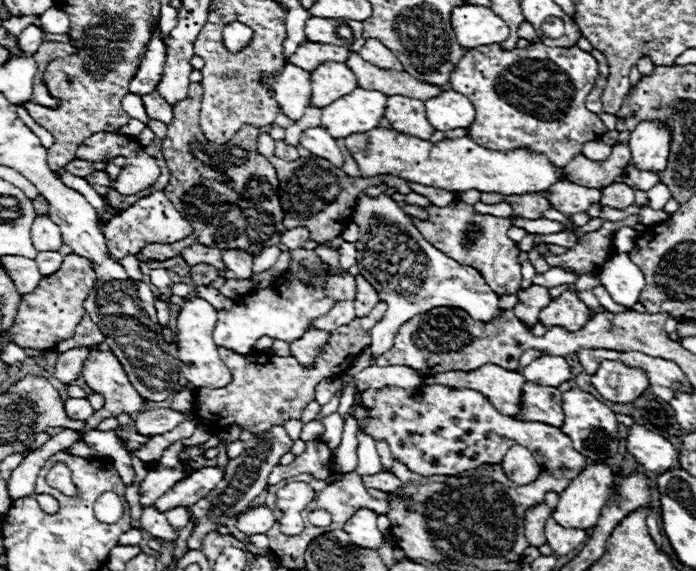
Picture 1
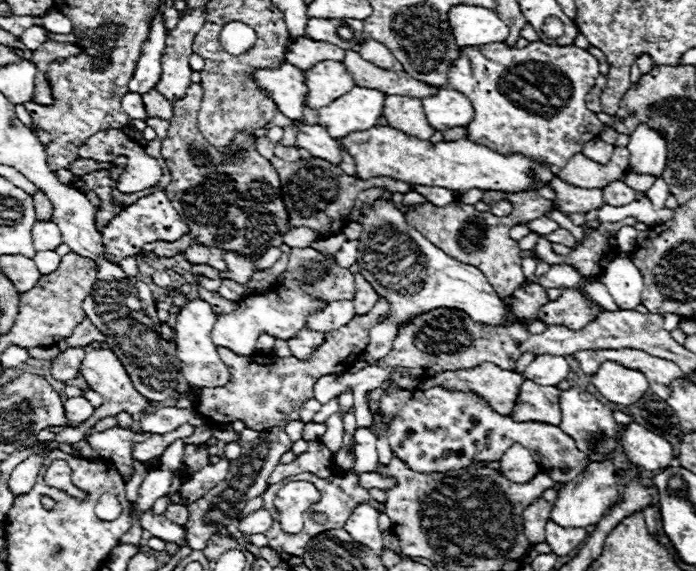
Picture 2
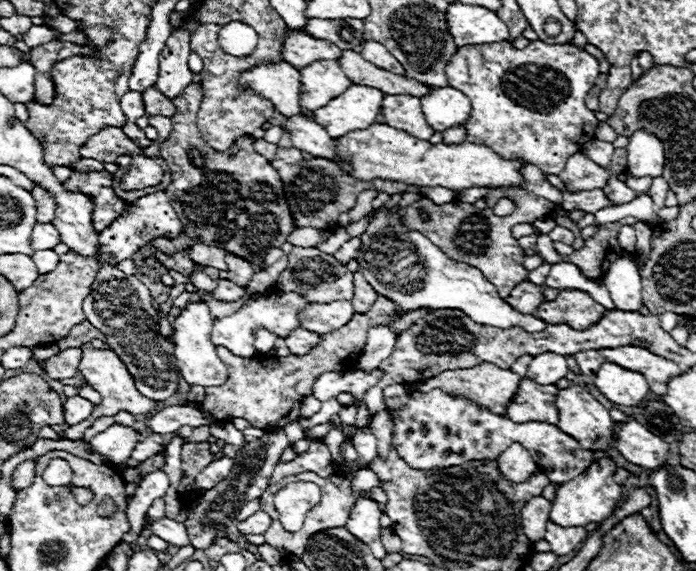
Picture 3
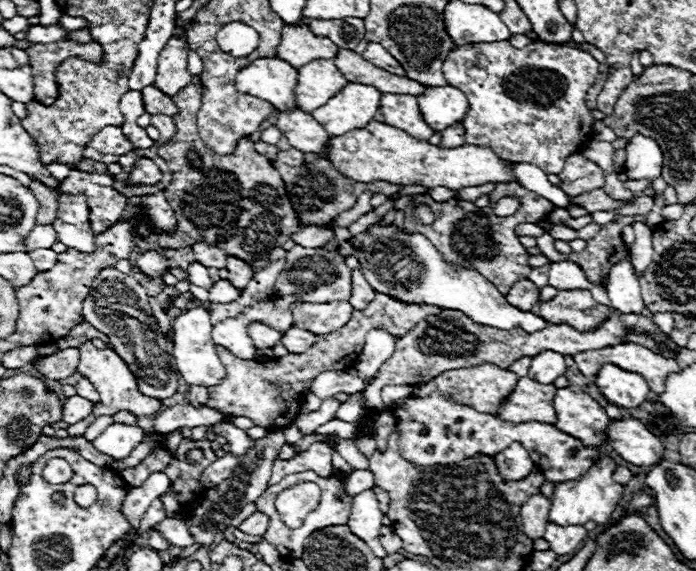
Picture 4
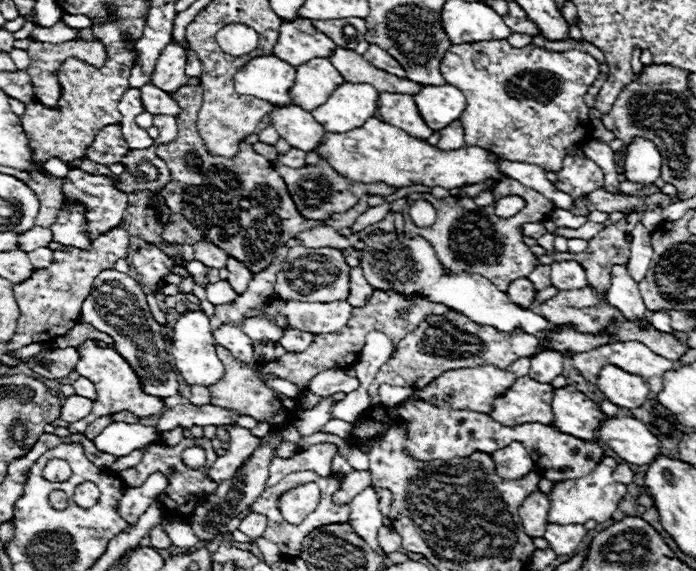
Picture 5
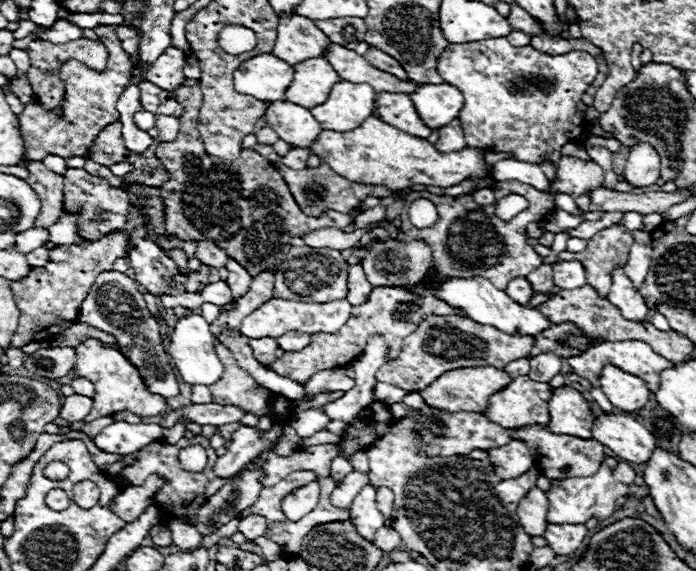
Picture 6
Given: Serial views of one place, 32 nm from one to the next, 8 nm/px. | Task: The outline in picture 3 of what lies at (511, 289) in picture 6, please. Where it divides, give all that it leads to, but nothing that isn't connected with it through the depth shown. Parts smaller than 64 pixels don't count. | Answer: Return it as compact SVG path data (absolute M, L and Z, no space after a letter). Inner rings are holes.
M524 280L514 286L510 296L506 298L508 304L512 304L518 312L534 312L540 302L544 302L542 288L532 284L530 280Z

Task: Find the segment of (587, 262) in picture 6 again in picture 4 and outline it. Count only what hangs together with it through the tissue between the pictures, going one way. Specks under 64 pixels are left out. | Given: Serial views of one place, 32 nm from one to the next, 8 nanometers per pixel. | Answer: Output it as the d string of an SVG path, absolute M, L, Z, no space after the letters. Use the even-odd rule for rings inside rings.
M618 220L614 224L604 226L592 240L588 240L588 246L582 252L572 252L572 254L560 254L550 246L550 234L544 234L536 238L536 246L542 250L544 256L548 256L552 262L560 260L572 260L584 268L586 278L596 284L606 288L608 284L608 274L610 268L622 260L628 258L630 250L622 242L622 228L626 226L624 220Z

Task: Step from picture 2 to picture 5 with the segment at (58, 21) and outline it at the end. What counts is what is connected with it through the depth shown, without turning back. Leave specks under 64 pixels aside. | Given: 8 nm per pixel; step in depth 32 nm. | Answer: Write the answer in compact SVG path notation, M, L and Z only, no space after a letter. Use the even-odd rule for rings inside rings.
M66 14L66 16L62 16L62 20L68 24L68 26L72 26L72 28L92 28L94 26L94 20L92 18L88 18L88 16L74 16L74 14Z

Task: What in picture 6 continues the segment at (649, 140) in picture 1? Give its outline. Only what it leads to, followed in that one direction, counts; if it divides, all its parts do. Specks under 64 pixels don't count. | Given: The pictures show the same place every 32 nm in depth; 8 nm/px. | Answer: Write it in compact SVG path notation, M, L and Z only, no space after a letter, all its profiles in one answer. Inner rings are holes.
M636 144L628 156L624 178L634 188L646 188L656 184L660 176L660 158L650 144Z

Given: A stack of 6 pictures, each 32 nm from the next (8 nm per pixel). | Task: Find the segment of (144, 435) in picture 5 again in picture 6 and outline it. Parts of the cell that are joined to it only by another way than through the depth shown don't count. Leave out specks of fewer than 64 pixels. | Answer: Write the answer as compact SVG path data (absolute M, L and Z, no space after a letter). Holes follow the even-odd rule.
M112 422L106 426L96 438L96 446L104 452L128 456L156 440L162 438L160 424L128 424L128 422Z

